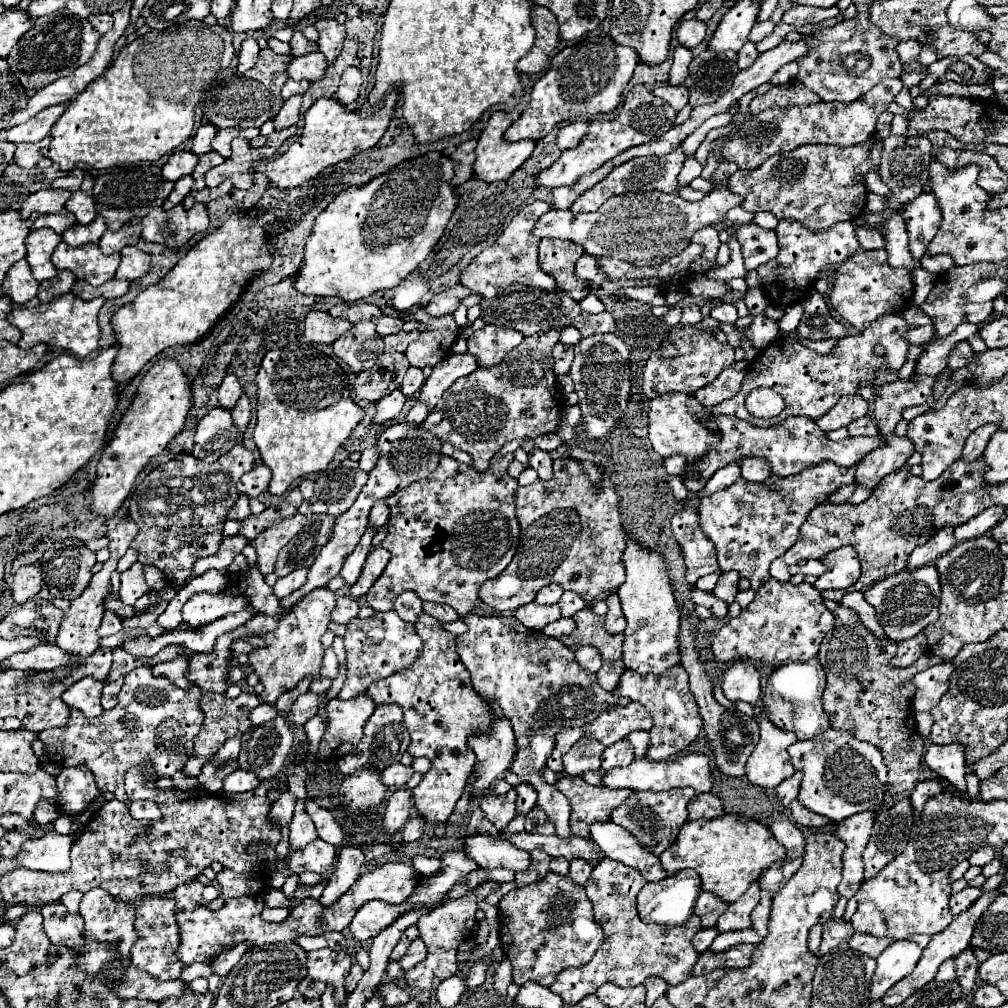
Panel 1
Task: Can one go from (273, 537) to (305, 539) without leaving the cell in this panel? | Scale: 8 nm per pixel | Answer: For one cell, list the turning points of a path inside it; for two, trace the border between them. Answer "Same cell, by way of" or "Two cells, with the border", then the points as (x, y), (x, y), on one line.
Two cells, with the border (274, 573), (275, 563), (280, 550), (302, 530), (307, 524), (307, 518)

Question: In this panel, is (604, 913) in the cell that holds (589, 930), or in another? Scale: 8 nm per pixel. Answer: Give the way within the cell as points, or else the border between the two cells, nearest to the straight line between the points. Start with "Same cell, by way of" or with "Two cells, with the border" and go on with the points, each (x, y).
Two cells, with the border (558, 975), (565, 969), (582, 967), (588, 964), (603, 942), (602, 927), (594, 918), (592, 903), (588, 896), (586, 896), (583, 886)

